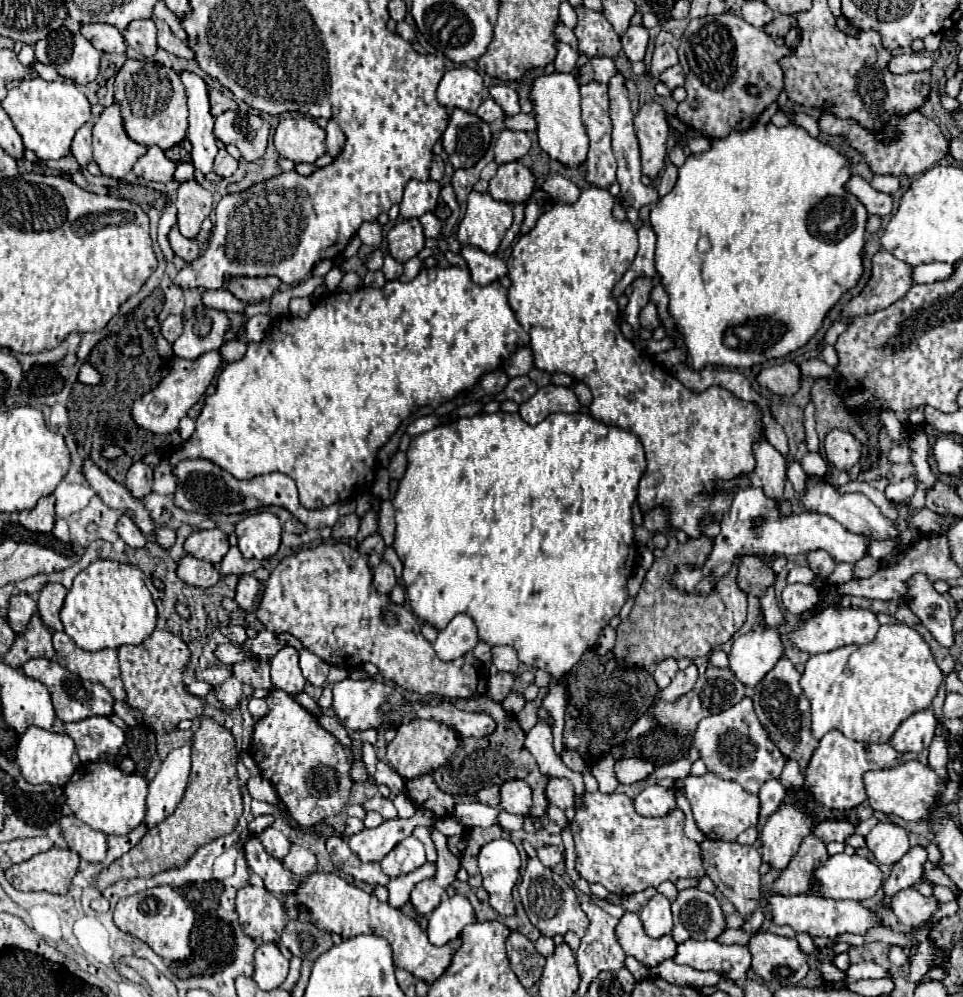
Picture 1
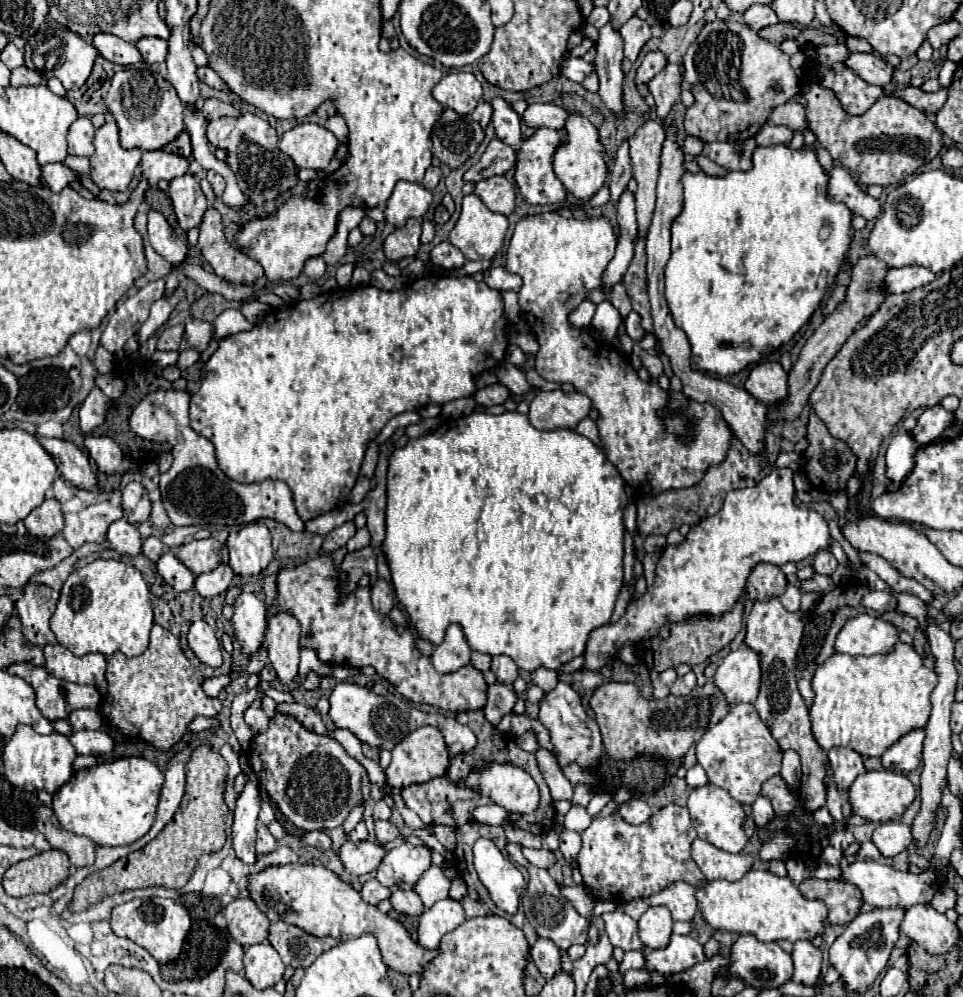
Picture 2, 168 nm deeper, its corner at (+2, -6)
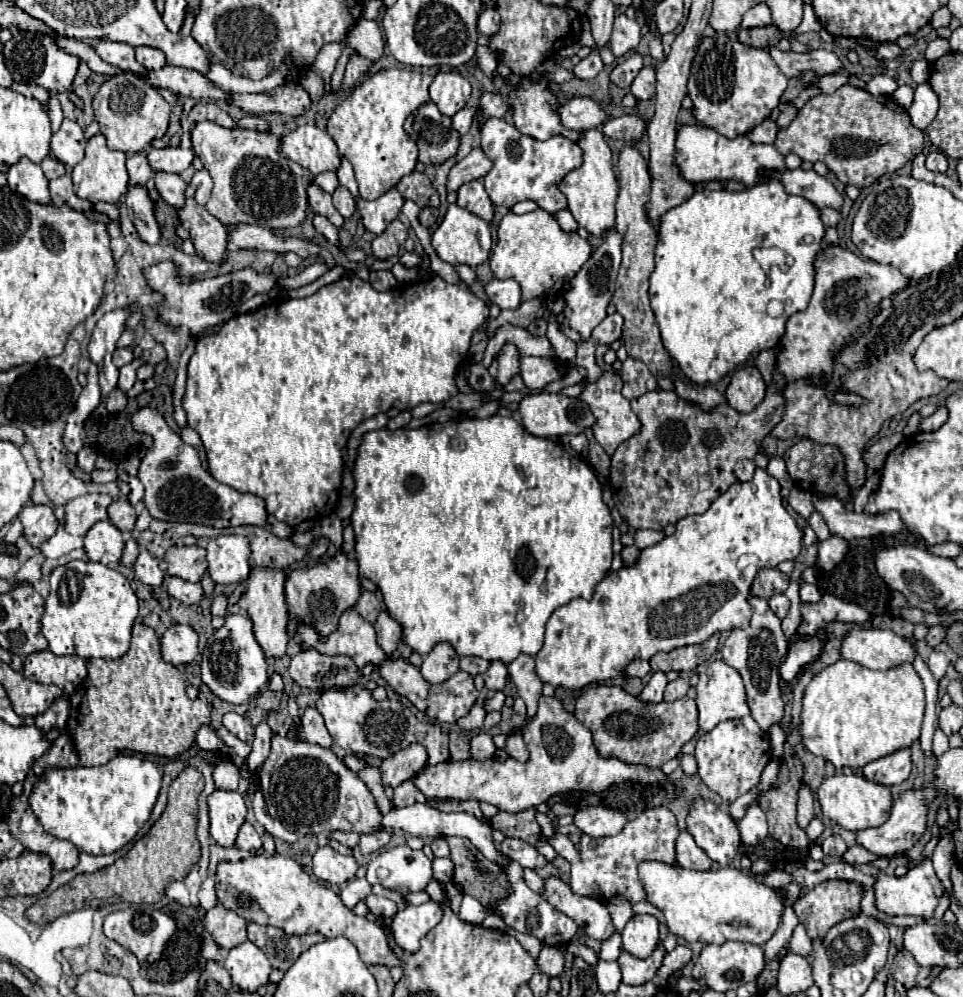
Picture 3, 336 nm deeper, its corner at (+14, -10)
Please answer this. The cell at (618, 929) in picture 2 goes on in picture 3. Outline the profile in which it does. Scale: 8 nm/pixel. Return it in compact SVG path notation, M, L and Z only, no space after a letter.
M559 875L545 879L541 897L557 911L571 917L585 935L605 941L613 933L613 923L607 907L597 899L577 897Z

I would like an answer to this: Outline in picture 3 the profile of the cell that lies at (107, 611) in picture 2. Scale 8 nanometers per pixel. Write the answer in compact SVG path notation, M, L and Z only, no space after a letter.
M75 559L51 573L51 589L41 617L41 633L49 641L49 651L55 655L119 659L129 649L135 617L137 595L119 571L101 563Z

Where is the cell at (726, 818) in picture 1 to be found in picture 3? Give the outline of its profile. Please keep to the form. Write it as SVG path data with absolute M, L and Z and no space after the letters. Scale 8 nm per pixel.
M697 799L687 817L687 831L693 835L695 843L709 855L711 861L727 867L739 845L737 823L729 813L711 801Z

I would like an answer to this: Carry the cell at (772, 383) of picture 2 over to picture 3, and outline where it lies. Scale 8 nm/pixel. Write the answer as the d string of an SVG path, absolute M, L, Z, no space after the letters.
M749 365L735 371L725 391L725 399L733 409L741 413L749 413L765 399L765 391L767 385L763 383L761 373L757 371L757 367Z

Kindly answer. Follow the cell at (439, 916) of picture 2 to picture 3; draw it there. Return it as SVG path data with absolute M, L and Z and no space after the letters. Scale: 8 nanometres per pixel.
M435 901L423 905L407 905L397 911L391 923L391 933L395 943L405 953L415 953L419 949L421 937L425 937L443 917L441 907Z

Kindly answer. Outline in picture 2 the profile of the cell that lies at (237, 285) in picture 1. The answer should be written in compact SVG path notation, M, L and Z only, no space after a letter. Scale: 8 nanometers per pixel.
M207 209L199 229L199 249L213 267L215 275L231 285L253 285L265 275L257 261L249 259L225 241L221 215L215 209Z

